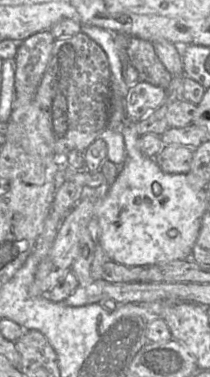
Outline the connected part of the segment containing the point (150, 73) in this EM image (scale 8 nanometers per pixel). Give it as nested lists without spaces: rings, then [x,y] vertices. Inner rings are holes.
[[[130,36],[128,61],[137,70],[139,82],[148,82],[168,90],[173,76],[160,61],[151,41]]]

